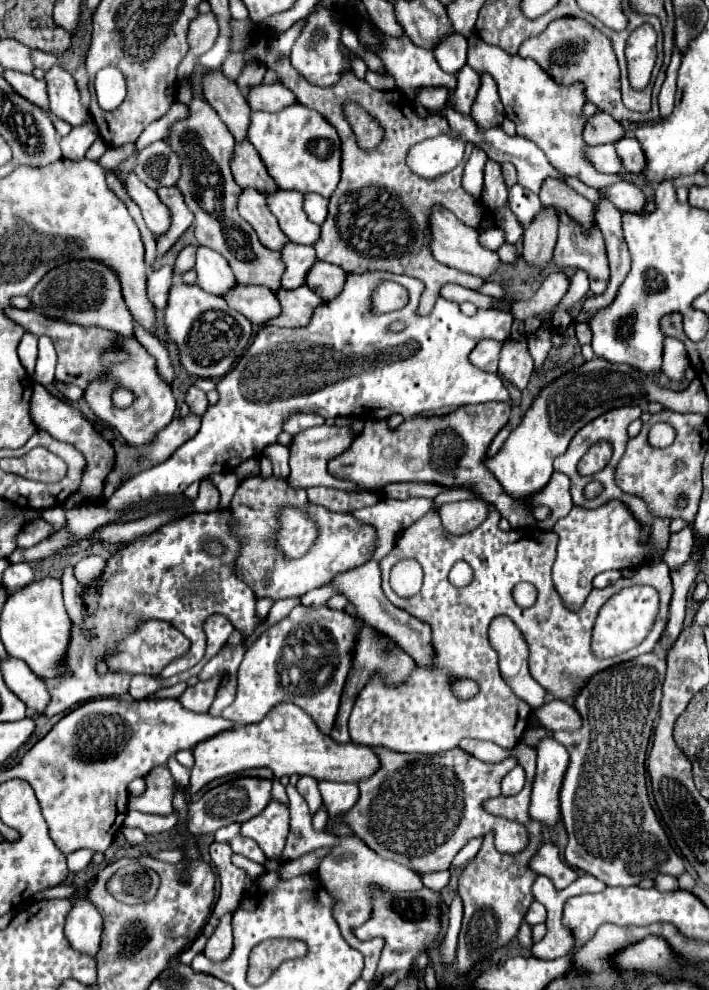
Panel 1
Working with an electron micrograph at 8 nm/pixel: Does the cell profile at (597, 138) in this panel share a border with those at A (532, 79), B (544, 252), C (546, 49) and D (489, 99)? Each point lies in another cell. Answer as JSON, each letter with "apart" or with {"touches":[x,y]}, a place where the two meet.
{"A":{"touches":[582,133]},"B":"apart","C":{"touches":[609,115]},"D":"apart"}

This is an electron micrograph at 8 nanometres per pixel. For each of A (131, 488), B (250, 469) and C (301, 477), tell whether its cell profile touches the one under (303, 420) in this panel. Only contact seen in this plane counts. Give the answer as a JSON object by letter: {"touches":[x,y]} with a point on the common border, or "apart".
{"A":{"touches":[301,411]},"B":"apart","C":{"touches":[308,427]}}

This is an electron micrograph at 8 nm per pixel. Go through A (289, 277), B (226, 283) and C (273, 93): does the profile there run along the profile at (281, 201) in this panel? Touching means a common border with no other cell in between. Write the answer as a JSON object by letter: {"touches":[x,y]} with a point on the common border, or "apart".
{"A":{"touches":[300,243]},"B":"apart","C":"apart"}

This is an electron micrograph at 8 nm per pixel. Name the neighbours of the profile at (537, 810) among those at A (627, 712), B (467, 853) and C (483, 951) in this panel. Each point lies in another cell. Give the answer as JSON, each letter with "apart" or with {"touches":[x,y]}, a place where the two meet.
{"A":{"touches":[565,770]},"B":"apart","C":{"touches":[531,791]}}

